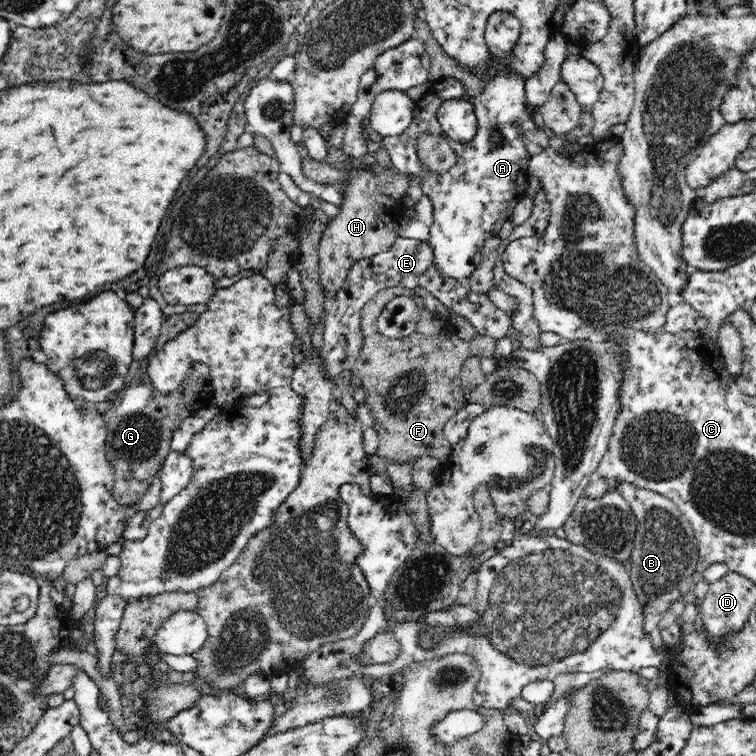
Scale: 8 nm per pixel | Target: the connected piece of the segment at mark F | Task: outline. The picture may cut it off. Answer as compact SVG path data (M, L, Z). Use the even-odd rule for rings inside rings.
M401 286L386 287L366 302L361 312L361 330L363 346L352 366L352 376L354 384L364 389L364 403L373 412L372 428L378 435L377 456L387 462L412 464L422 456L430 456L444 464L453 452L453 445L443 431L445 424L468 403L460 381L462 363L469 356L493 357L496 340L479 334L464 341L448 321L432 316L413 289ZM396 296L412 297L420 314L414 332L397 339L377 332L384 306Z

